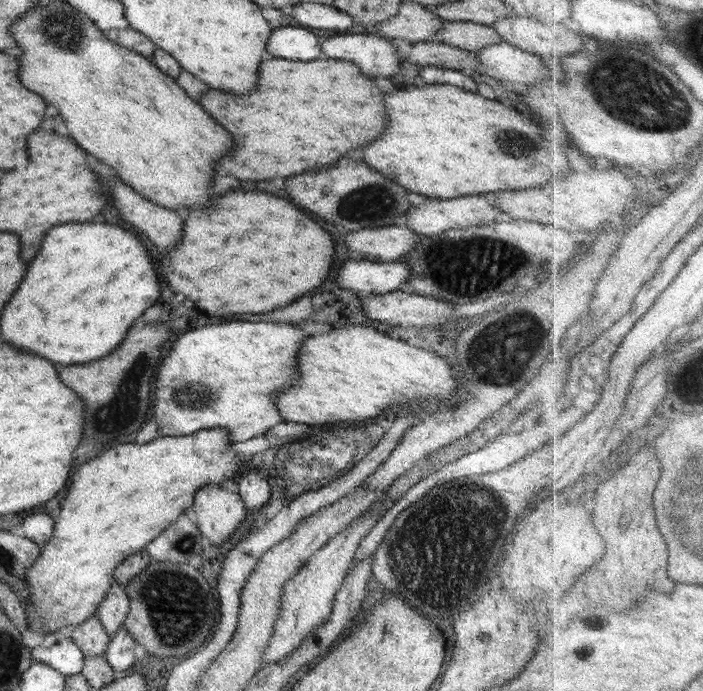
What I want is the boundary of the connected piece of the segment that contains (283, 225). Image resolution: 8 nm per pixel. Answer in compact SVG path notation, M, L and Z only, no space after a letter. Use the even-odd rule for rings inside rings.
M232 190L210 200L206 208L194 208L184 220L184 236L162 260L160 272L174 292L184 294L210 316L272 312L286 306L316 286L320 286L332 266L332 240L314 220L300 212L288 200L268 192Z

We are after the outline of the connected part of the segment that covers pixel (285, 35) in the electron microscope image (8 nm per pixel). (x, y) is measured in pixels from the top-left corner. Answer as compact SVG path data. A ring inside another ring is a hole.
M287 25L284 28L276 28L268 40L268 52L276 58L286 60L318 60L322 58L318 36L311 29L299 25Z

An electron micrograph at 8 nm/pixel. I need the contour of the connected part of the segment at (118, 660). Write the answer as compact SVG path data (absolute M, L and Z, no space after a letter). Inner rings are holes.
M120 628L113 636L105 651L104 658L119 675L129 672L136 660L134 648L136 641L128 630Z

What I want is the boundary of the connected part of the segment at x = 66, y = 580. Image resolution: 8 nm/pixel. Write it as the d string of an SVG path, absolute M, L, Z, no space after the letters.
M212 428L188 436L160 436L148 444L118 444L80 466L70 478L60 515L53 519L52 538L40 547L38 559L26 569L26 584L32 600L32 618L27 616L27 628L40 634L68 631L91 618L110 590L113 570L176 522L178 514L192 506L194 493L200 487L210 482L232 486L240 466L248 465L232 450L233 443L224 428Z

